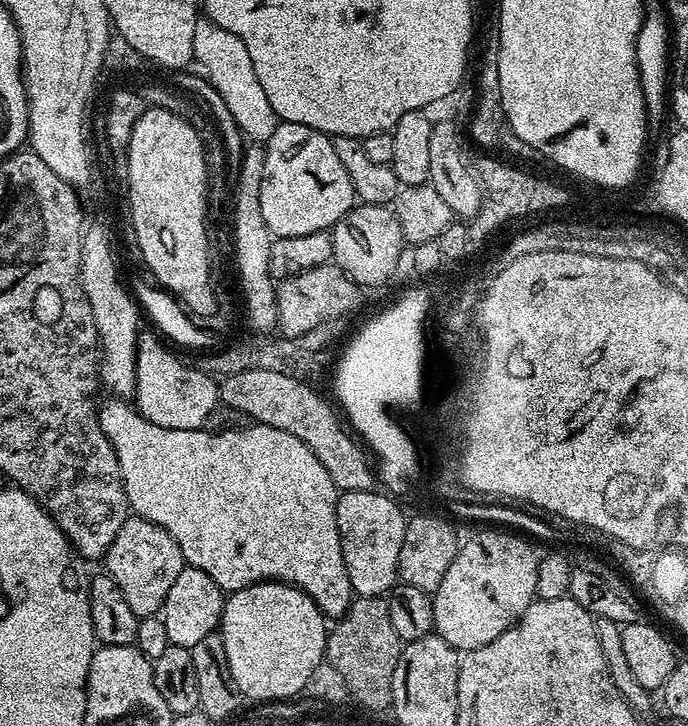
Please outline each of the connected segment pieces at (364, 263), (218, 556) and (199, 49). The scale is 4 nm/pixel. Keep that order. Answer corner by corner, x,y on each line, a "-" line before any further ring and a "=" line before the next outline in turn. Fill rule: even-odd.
357,203
330,231
332,260
353,282
365,289
386,283
395,274
400,255
406,252
402,226
398,226
396,213
382,204
=
108,398
108,401
101,403
98,408
100,414
100,425
102,434
110,438
114,450
118,454
118,466
122,470
122,482
126,490
129,509
135,515
144,520
154,522
178,542
178,550
182,550
185,565
189,568
197,568
210,578
223,592
231,594
242,590
251,584
263,584
265,582
279,582
292,584
295,588
303,590
310,597
320,611
328,618
339,618
344,611
350,607
354,599
354,593
350,586
350,574
346,574
346,562
342,562
342,542
338,534
338,522
336,521
336,498
338,489
335,482
326,474
326,466
314,458
314,454
294,434
286,434
286,430
274,430
274,426
253,423
252,428
236,428
233,432
208,432
209,430
170,430
166,426
154,426
140,413
127,399
=
202,16
195,24
192,55
193,59
198,64
200,62
206,70
209,85
218,90
223,102
229,107
241,135
252,142
267,142
273,136
280,119
270,102
267,101
265,90
259,85
254,64
242,40
236,34
223,30
212,20

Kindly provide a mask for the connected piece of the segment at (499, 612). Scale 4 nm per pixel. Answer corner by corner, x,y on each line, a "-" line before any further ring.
512,530
498,531
502,532
480,532
468,541
465,539
456,551
454,562
450,562
450,570
446,570
446,578
442,578
442,586
438,586
432,596
435,635
442,637
461,654
478,646
486,646
486,642
494,642
498,634
510,630
510,626
518,623
520,615
537,599
538,552
527,544
529,541
523,535

